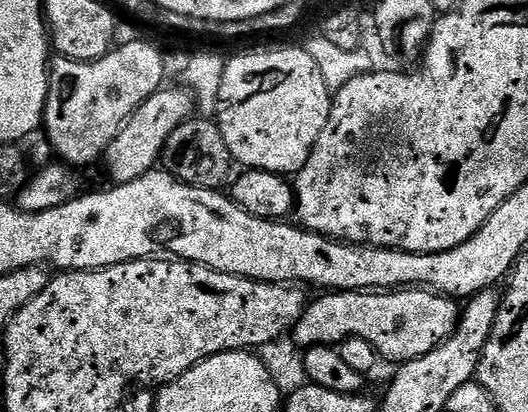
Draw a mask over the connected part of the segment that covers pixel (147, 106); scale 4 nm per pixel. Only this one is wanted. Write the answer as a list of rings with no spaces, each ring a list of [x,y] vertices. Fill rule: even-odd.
[[[162,87],[151,98],[147,98],[131,114],[125,127],[111,142],[109,151],[105,153],[104,163],[109,163],[109,176],[114,185],[126,184],[143,174],[154,171],[162,159],[165,143],[183,121],[190,119],[195,112],[195,97],[188,88]]]

